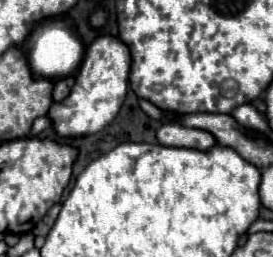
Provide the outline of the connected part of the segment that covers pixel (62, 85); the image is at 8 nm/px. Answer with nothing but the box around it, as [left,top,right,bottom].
[53,77,73,101]

